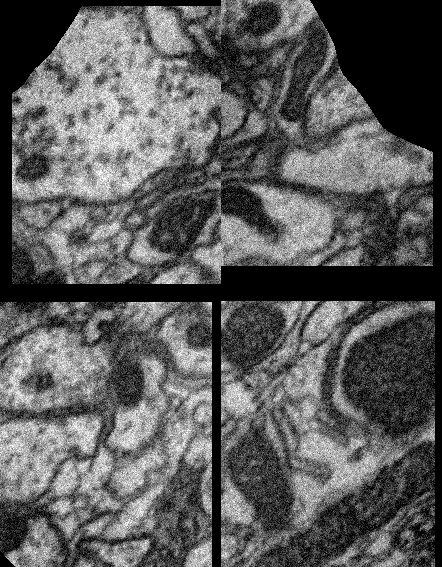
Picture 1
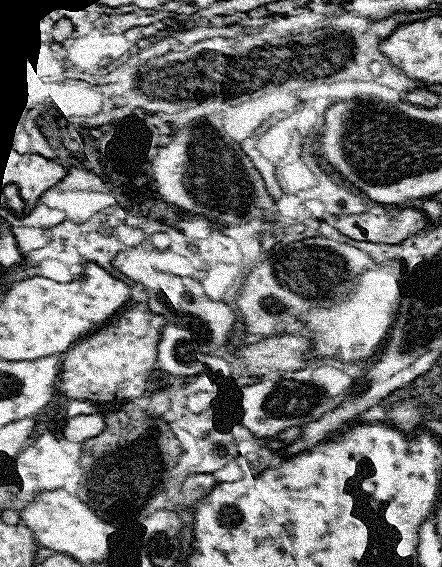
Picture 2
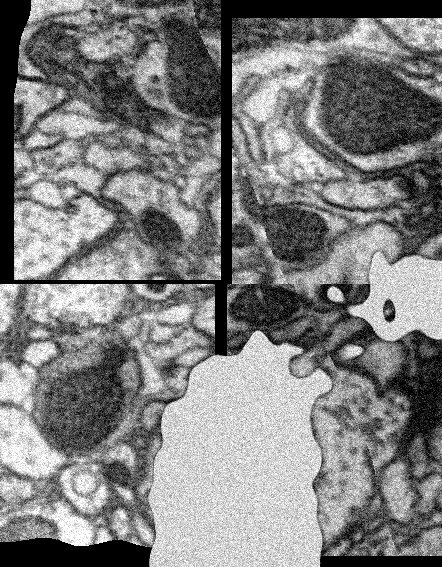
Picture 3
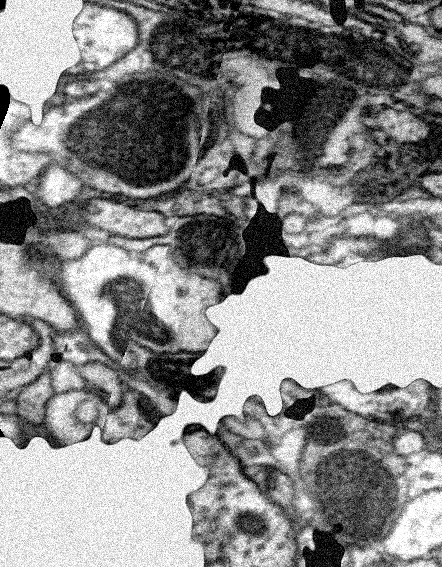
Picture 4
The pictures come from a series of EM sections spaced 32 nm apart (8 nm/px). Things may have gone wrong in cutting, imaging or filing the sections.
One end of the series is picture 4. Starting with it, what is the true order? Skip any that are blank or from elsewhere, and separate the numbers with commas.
4, 1, 3, 2

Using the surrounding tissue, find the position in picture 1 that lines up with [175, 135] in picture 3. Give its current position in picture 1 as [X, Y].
[201, 438]

